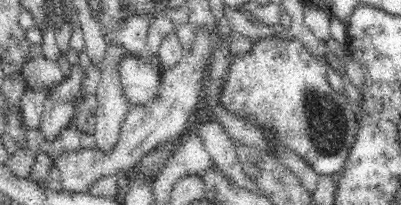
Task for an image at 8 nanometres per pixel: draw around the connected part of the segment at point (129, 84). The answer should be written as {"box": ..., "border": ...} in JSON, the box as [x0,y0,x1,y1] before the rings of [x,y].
{"box":[121,54,162,105],"border":[[[134,54],[121,61],[121,83],[125,99],[131,105],[147,105],[156,98],[162,78],[145,59]]]}

